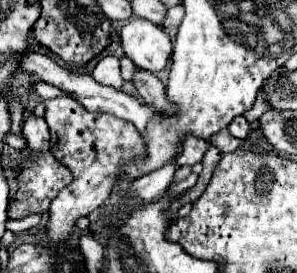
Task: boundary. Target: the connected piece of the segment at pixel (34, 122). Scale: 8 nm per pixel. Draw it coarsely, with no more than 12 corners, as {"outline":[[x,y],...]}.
{"outline":[[29,115],[23,135],[31,151],[49,149],[49,129],[43,117]]}

